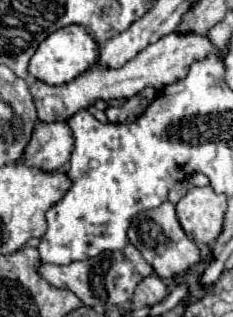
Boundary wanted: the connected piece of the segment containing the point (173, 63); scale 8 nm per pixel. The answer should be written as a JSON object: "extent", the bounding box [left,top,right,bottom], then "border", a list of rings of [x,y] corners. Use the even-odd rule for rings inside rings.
{"extent":[30,33,216,123],"border":[[[170,33],[170,35],[164,35],[162,39],[158,39],[156,43],[148,45],[146,49],[142,49],[132,61],[128,61],[128,65],[122,65],[120,69],[96,69],[96,65],[94,65],[86,73],[82,73],[78,79],[58,85],[58,87],[34,79],[34,81],[30,81],[30,93],[34,97],[40,121],[44,121],[44,123],[68,121],[74,113],[94,105],[98,99],[102,99],[102,101],[130,99],[148,87],[160,91],[166,85],[184,79],[190,65],[196,59],[204,59],[210,53],[216,53],[216,47],[206,37]]]}

